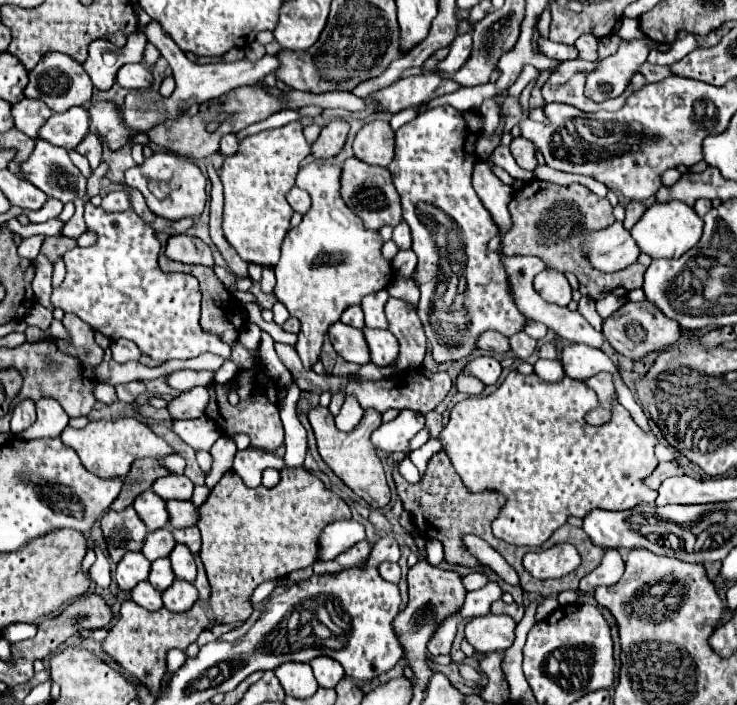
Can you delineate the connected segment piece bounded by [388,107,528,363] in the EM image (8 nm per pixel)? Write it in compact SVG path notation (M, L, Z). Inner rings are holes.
M434 107L420 113L410 123L402 125L396 131L396 157L388 165L394 185L402 199L402 217L412 229L412 249L418 255L418 267L414 271L414 281L420 287L420 301L418 301L418 315L426 331L428 345L432 349L432 357L436 363L458 361L468 357L476 347L476 339L488 331L500 331L506 337L522 331L528 319L520 313L508 289L507 274L503 268L498 253L488 251L488 241L498 233L492 215L486 211L482 201L478 199L470 175L476 165L476 137L466 139L470 133L480 133L484 125L484 115L480 111L462 111L454 107ZM442 243L462 243L462 255L466 257L464 263L454 263L450 245Z

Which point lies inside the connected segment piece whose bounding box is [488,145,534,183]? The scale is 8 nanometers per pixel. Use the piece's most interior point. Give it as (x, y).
(502, 157)

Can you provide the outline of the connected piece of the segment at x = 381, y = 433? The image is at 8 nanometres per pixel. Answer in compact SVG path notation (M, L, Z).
M402 411L394 421L382 423L370 437L376 449L394 453L410 453L410 439L424 429L424 415L416 411Z

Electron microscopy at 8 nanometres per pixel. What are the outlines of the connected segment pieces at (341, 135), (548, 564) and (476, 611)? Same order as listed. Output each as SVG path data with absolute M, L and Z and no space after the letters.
M332 119L328 125L322 127L320 137L312 145L312 155L316 159L330 159L340 153L350 125L344 119Z
M568 543L524 555L524 567L536 579L558 579L574 571L578 565L580 565L580 555L576 547Z
M488 583L486 587L478 589L478 591L470 591L466 593L464 605L460 607L460 617L462 619L472 619L472 617L480 617L480 615L488 615L490 613L490 605L502 597L502 589L498 587L498 583Z

